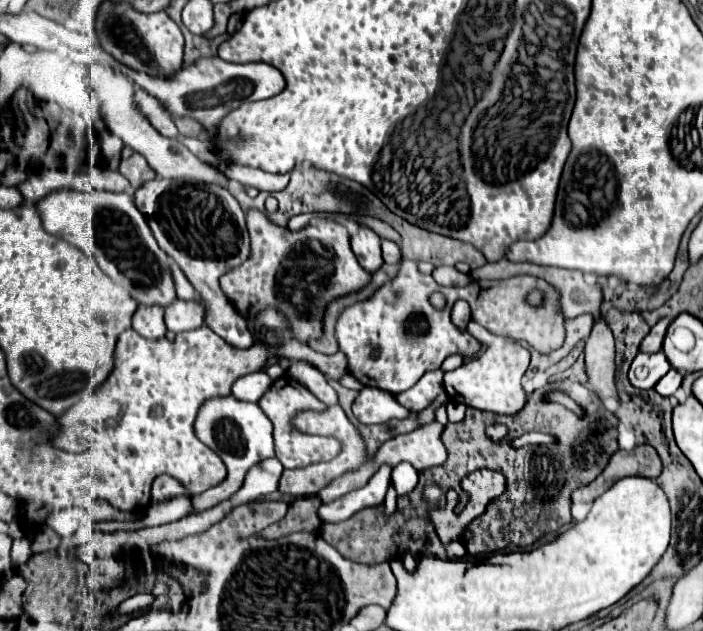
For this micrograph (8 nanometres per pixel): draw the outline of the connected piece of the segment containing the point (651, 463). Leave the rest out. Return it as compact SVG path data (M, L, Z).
M638 445L636 451L616 451L610 457L610 463L606 465L606 469L590 483L580 487L580 491L574 491L572 501L594 501L600 493L608 491L614 481L628 477L628 475L640 475L640 477L658 477L662 471L662 463L660 457L656 453L656 449L652 445Z

